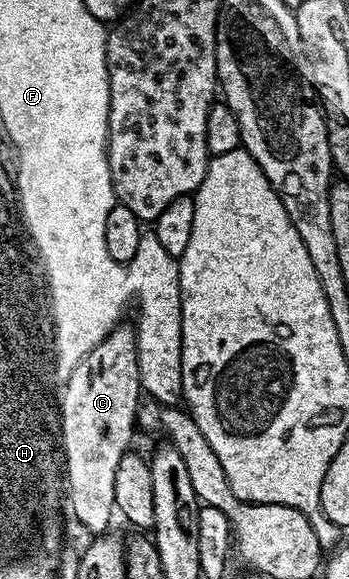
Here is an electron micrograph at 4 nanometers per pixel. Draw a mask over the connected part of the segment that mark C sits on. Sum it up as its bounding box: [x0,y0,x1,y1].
[56,324,140,536]

